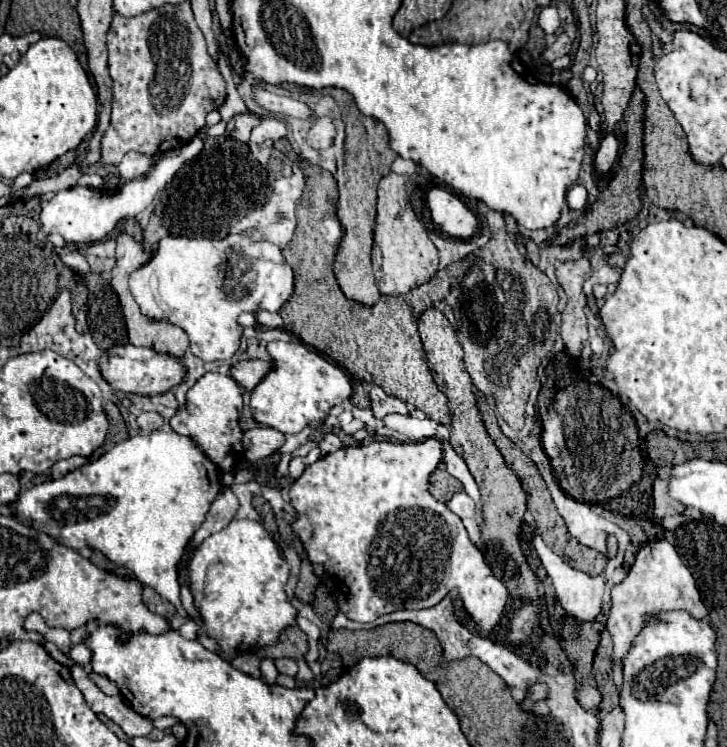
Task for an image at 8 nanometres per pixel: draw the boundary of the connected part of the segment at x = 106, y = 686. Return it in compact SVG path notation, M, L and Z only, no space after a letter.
M93 676L93 680L95 680L95 684L107 694L107 696L117 696L119 694L119 690L117 690L117 686L109 680L109 678L103 678L103 676Z

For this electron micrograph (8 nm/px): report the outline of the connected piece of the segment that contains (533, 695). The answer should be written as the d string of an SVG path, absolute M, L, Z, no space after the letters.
M535 682L535 684L531 684L531 686L525 690L525 698L523 698L523 702L519 702L519 706L521 706L521 710L531 712L531 706L533 706L535 702L539 702L539 700L545 700L545 698L549 698L547 686L545 686L543 682Z

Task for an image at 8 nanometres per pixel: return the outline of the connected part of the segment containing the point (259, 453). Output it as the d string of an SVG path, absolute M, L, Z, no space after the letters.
M253 428L243 432L243 450L249 462L263 460L285 444L285 436L273 428Z

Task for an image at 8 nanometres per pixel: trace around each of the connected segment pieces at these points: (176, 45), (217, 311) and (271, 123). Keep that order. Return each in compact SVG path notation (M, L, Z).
M189 2L165 4L131 18L115 14L107 34L107 50L113 78L113 114L111 128L101 140L101 160L105 164L117 166L129 150L151 156L183 148L205 126L205 116L225 102L225 80L207 52Z
M167 236L159 242L159 250L155 256L135 270L129 276L129 288L139 304L141 312L151 320L169 320L181 326L189 336L189 350L207 362L213 360L229 360L237 348L241 338L241 326L237 324L237 316L241 312L269 310L277 312L285 302L273 302L273 294L281 290L281 282L285 278L293 278L291 266L285 262L281 250L269 242L255 242L247 236L227 236L223 240L207 240L207 238L173 238Z
M273 116L263 118L261 124L255 126L251 132L251 140L257 144L261 144L265 140L279 140L285 136L287 136L287 124L279 118L273 118Z

